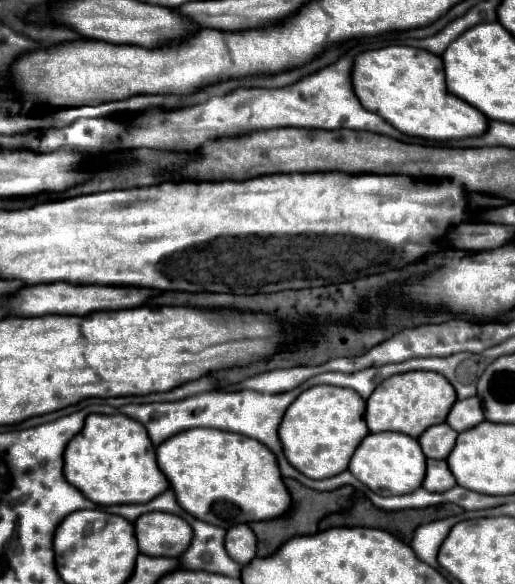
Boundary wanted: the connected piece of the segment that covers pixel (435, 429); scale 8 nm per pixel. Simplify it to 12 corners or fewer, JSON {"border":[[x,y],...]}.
{"border":[[446,424],[430,426],[420,438],[422,452],[446,460],[458,432]]}

